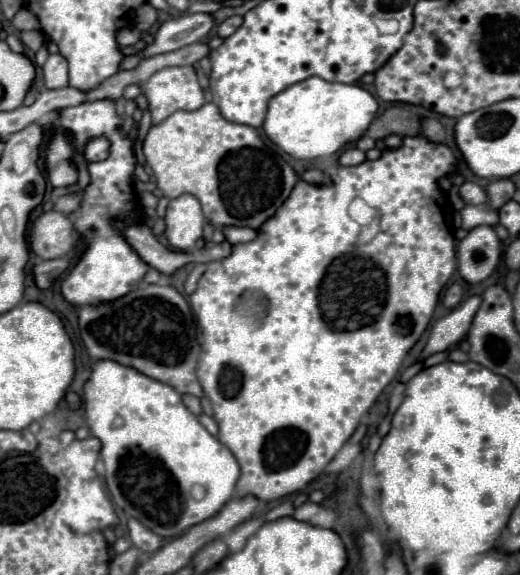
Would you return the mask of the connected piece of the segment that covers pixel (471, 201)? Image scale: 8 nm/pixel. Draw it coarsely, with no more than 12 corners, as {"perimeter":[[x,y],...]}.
{"perimeter":[[462,183],[460,197],[468,205],[484,205],[486,191],[476,183]]}

